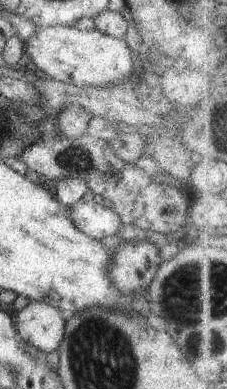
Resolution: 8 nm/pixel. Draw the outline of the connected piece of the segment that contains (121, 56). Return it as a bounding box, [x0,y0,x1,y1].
[23,25,134,87]

